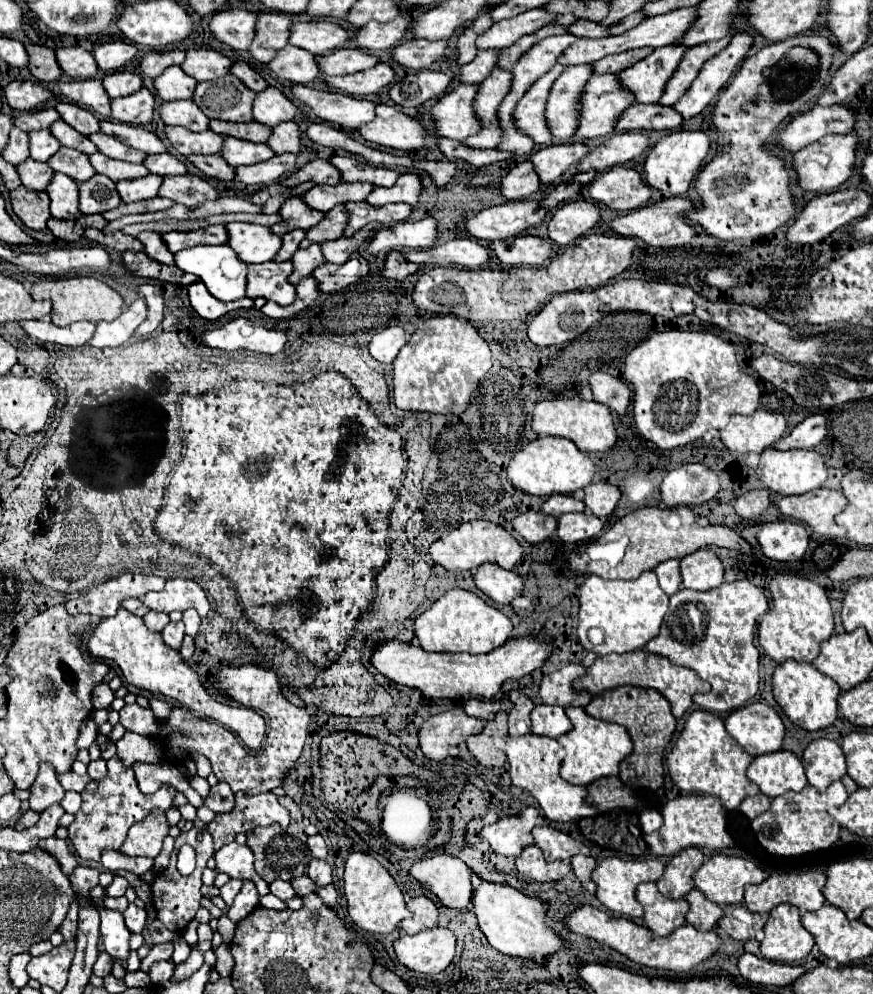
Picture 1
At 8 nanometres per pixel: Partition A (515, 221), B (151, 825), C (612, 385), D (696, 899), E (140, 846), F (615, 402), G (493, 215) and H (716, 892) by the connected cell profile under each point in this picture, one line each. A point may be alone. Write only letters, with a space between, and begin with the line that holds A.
A G
B E
C F
D
H

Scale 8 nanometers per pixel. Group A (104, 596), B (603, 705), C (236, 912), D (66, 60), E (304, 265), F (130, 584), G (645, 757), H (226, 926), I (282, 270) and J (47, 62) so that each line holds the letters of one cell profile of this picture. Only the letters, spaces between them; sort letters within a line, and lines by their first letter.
A F
B G
C
D
E
H
I
J

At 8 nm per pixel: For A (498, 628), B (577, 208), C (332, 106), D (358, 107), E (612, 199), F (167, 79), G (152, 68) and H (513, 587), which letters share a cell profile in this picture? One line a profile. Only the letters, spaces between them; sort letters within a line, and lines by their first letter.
A
B
C D
E
F
G
H

